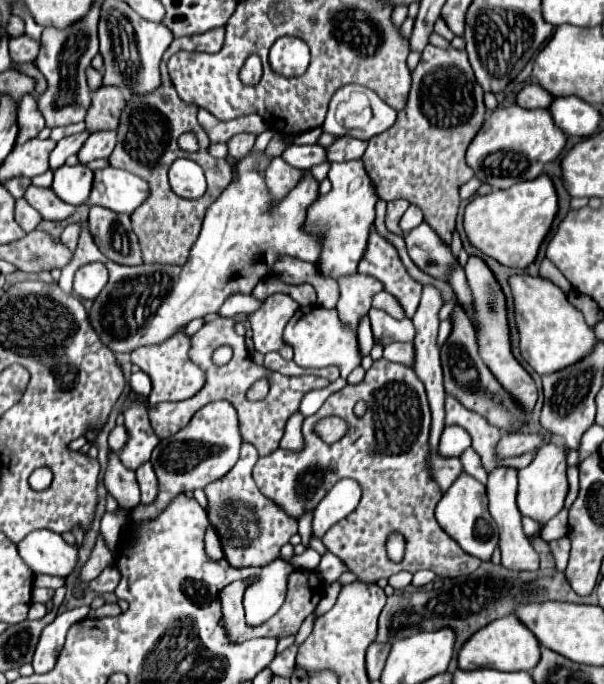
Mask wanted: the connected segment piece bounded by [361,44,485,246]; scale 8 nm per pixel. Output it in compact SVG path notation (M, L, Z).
M427 44L421 54L421 62L411 72L411 76L413 84L407 98L407 106L397 112L397 120L389 130L369 140L369 146L361 160L379 198L387 202L397 198L409 200L411 204L421 208L423 220L437 232L441 242L445 242L445 246L451 246L451 238L455 232L455 216L459 210L459 188L473 178L473 170L469 170L465 162L465 150L473 136L479 132L485 118L483 90L473 76L465 50L455 48L443 50Z

